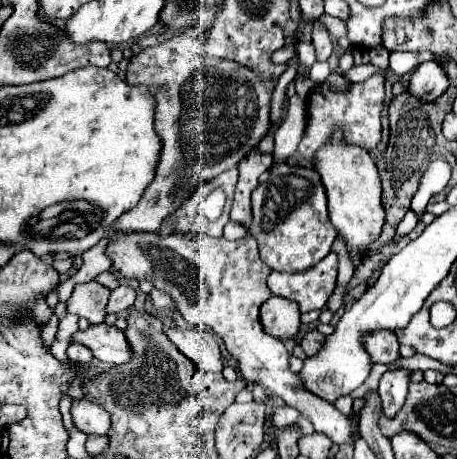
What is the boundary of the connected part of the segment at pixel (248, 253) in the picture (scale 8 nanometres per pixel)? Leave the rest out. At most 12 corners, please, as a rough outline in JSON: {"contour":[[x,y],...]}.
{"contour":[[112,233],[126,279],[148,279],[210,327],[260,383],[332,443],[350,415],[304,389],[262,331],[270,267],[252,235]]}

